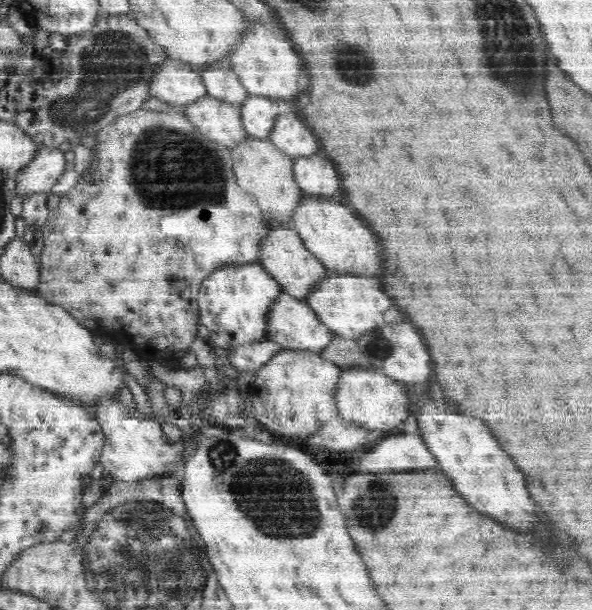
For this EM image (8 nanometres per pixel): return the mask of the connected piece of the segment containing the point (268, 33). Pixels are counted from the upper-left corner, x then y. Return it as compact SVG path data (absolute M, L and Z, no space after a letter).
M254 26L254 34L250 34L250 38L245 38L244 42L237 46L229 62L251 96L275 100L282 108L287 109L290 108L290 100L298 98L302 92L298 80L304 72L304 60L288 40L280 40L272 32L272 28L266 30L264 26Z

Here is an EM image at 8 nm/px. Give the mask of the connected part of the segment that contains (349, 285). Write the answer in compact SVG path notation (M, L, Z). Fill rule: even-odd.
M330 273L327 280L321 284L321 288L304 300L317 311L318 318L337 336L347 339L358 340L366 333L404 322L402 312L394 306L392 298L382 290L382 284L376 278L367 276Z

